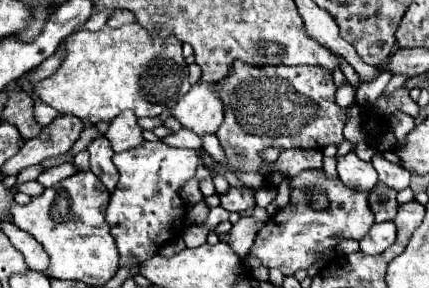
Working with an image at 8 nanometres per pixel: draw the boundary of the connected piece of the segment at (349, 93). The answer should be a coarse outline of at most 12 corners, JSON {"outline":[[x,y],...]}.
{"outline":[[345,80],[337,90],[337,102],[343,108],[351,106],[357,90]]}

